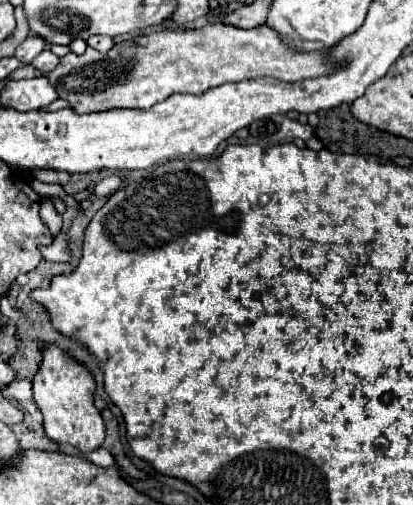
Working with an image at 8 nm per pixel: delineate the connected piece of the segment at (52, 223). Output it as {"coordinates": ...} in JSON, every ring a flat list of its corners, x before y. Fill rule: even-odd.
{"coordinates":[[43,199,43,201,41,201,41,219,43,219,43,223,51,229,53,235,59,233,59,229,61,229,61,219,59,219,59,215,57,215,51,199]]}

